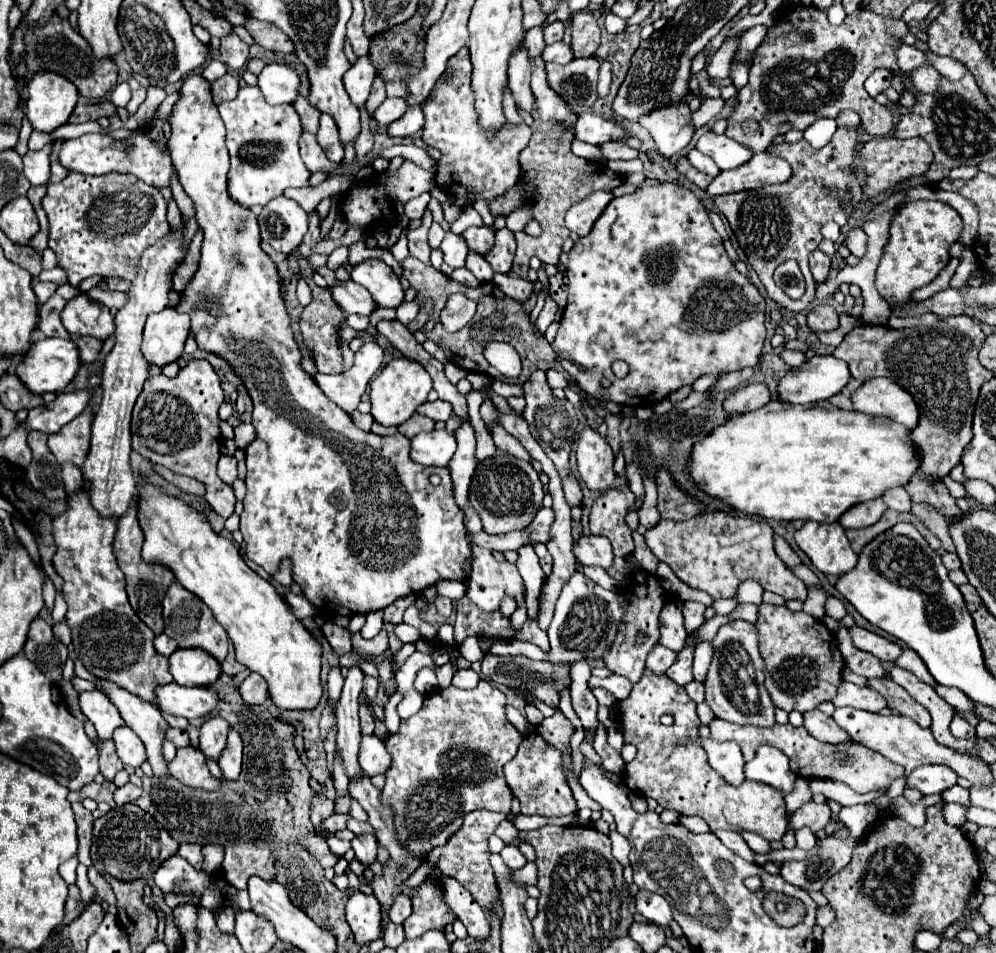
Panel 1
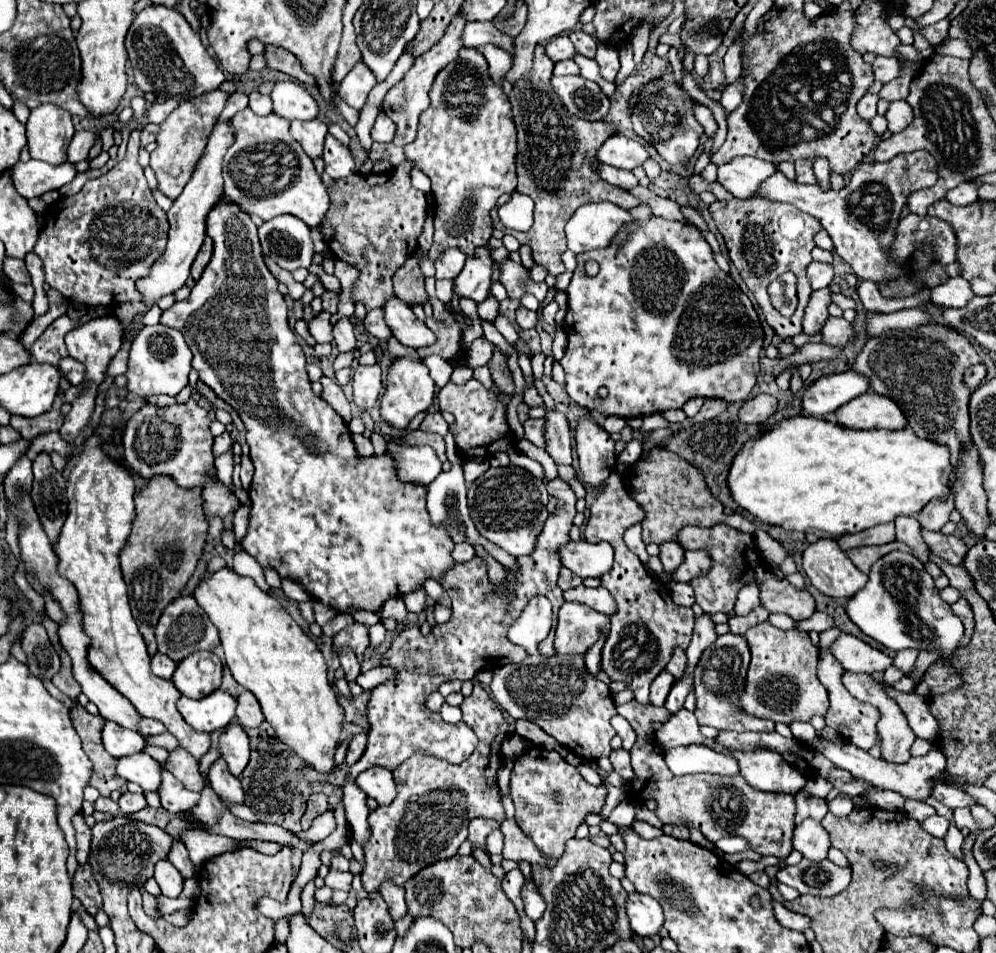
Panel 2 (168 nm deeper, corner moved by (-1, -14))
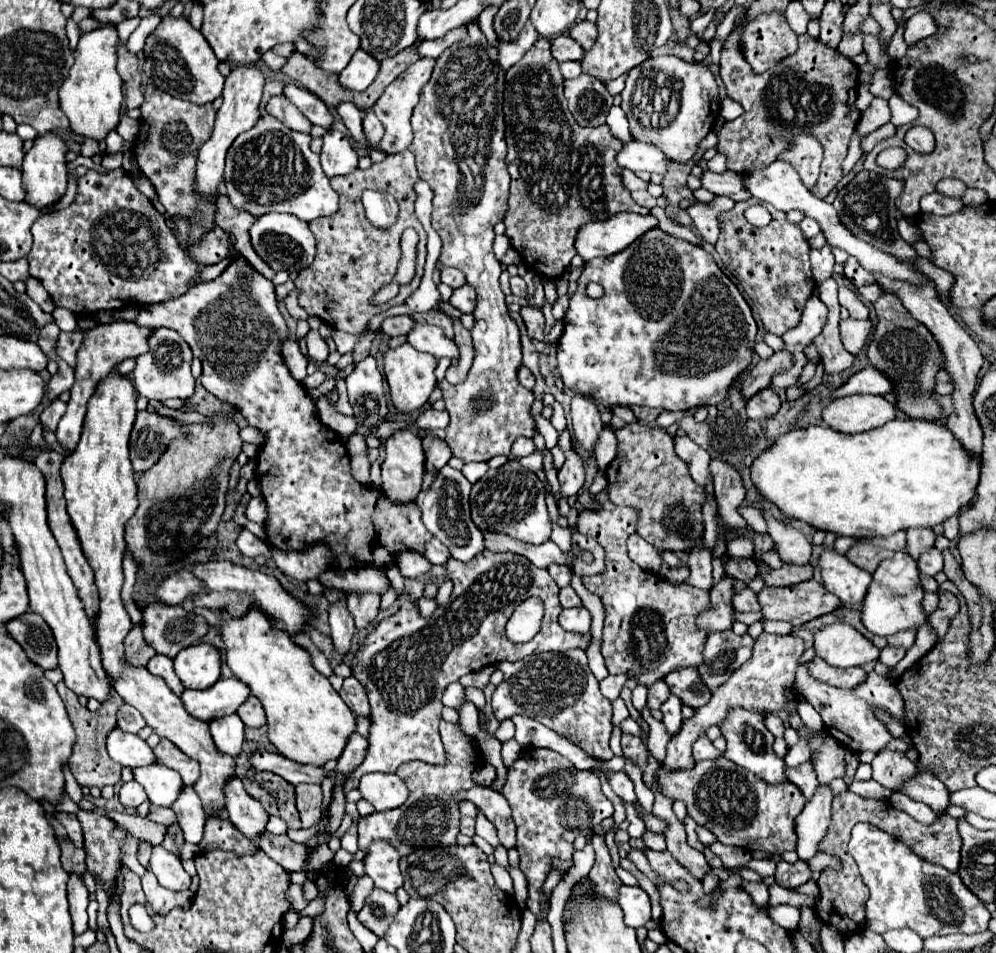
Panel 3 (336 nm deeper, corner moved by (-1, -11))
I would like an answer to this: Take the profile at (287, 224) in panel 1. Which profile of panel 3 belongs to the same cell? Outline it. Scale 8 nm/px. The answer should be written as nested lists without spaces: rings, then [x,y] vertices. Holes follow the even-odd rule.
[[[264,214],[256,218],[256,222],[250,228],[250,242],[256,254],[274,270],[274,272],[300,272],[304,268],[310,268],[316,256],[316,240],[308,228],[306,222],[298,220],[290,214]]]

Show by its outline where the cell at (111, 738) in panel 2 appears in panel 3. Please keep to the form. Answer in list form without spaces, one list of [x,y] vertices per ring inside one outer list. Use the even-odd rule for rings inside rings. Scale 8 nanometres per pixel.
[[[114,728],[108,734],[108,754],[114,762],[128,768],[140,768],[158,762],[152,748],[142,738],[120,728]]]

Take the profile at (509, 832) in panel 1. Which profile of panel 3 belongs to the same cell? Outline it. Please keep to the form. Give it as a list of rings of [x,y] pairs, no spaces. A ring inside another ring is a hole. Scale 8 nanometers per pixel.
[[[478,812],[478,816],[476,816],[476,834],[482,836],[482,838],[484,838],[488,844],[492,844],[494,848],[500,844],[498,834],[496,834],[496,830],[494,830],[494,824],[490,824],[490,820],[486,820],[486,816],[484,816],[482,812]]]

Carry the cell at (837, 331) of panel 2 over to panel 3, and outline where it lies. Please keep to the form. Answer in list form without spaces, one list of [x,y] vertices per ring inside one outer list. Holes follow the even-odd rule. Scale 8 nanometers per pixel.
[[[854,318],[840,320],[840,338],[844,348],[850,354],[858,354],[866,344],[870,328],[872,328],[870,320],[854,320]]]

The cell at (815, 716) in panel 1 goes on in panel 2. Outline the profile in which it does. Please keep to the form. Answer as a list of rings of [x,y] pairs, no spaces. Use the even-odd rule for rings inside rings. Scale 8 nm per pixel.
[[[816,737],[816,745],[814,749],[818,753],[822,753],[826,759],[830,759],[836,767],[842,767],[846,771],[850,771],[854,777],[864,779],[866,783],[880,787],[880,789],[890,789],[890,791],[898,791],[900,795],[904,795],[906,799],[926,799],[930,795],[932,785],[938,781],[938,773],[946,767],[946,757],[942,753],[942,749],[938,749],[938,745],[934,743],[934,747],[930,749],[928,755],[922,757],[912,757],[906,763],[886,763],[882,757],[876,759],[872,757],[868,751],[862,751],[860,747],[854,747],[854,743],[846,743],[846,741],[828,741],[822,737]]]

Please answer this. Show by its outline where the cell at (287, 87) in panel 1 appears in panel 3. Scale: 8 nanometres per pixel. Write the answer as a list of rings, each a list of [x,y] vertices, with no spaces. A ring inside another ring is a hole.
[[[288,84],[284,88],[284,96],[294,102],[296,108],[300,108],[306,118],[316,124],[316,126],[322,126],[322,128],[330,128],[332,122],[334,122],[334,116],[328,112],[326,104],[322,100],[318,100],[318,96],[314,96],[310,90],[306,88],[300,88],[296,84]]]

